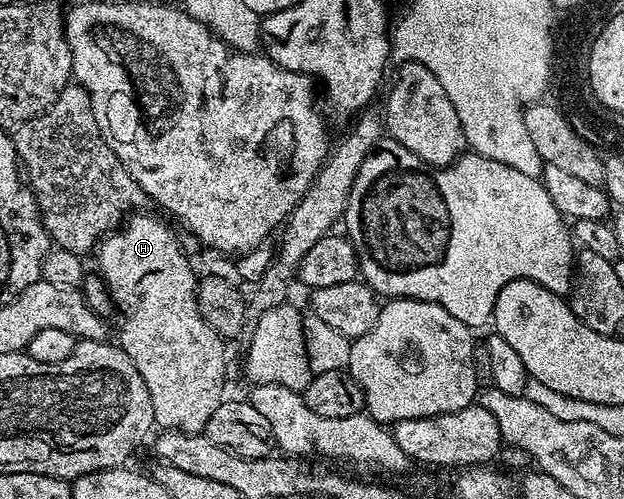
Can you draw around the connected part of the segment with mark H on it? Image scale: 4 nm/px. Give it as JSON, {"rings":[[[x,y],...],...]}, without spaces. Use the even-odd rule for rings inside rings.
{"rings":[[[142,212],[131,213],[121,228],[107,234],[98,243],[97,273],[105,282],[116,310],[118,306],[122,313],[122,331],[117,341],[148,388],[155,427],[179,430],[182,434],[200,434],[205,431],[208,420],[212,420],[212,412],[216,412],[224,400],[222,389],[226,386],[227,343],[198,310],[196,273],[190,267],[177,236],[160,219],[138,213]]]}

